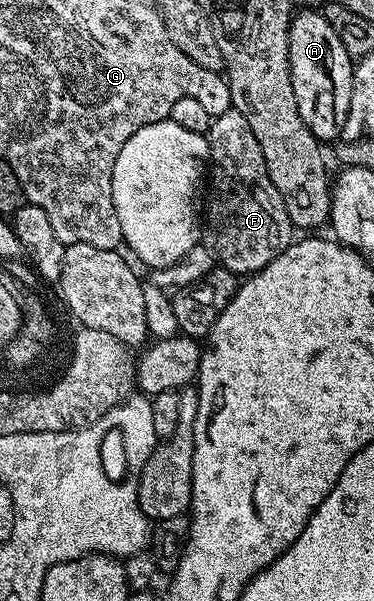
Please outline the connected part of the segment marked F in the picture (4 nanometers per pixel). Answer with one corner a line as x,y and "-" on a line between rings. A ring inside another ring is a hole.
232,108
216,115
210,121
207,137
213,191
210,194
208,191
207,209
203,214
203,244
222,267
238,276
252,276
263,267
269,266
275,256
279,256
290,246
295,238
295,227
287,216
287,208
275,184
271,184
271,176
263,160
263,148
259,148
259,140
255,140
255,132
251,132
247,116

